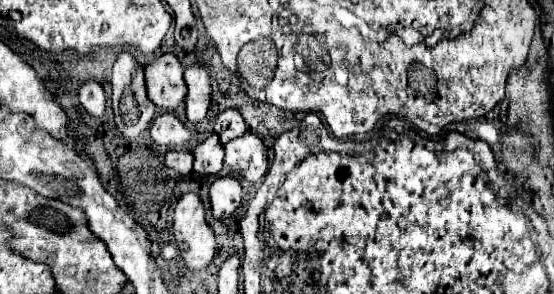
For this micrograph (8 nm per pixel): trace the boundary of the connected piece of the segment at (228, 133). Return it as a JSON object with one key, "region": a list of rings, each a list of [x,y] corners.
{"region":[[[225,110],[217,116],[215,134],[219,136],[221,146],[225,146],[233,138],[239,138],[245,132],[247,132],[247,128],[245,128],[245,122],[243,122],[239,110]]]}

